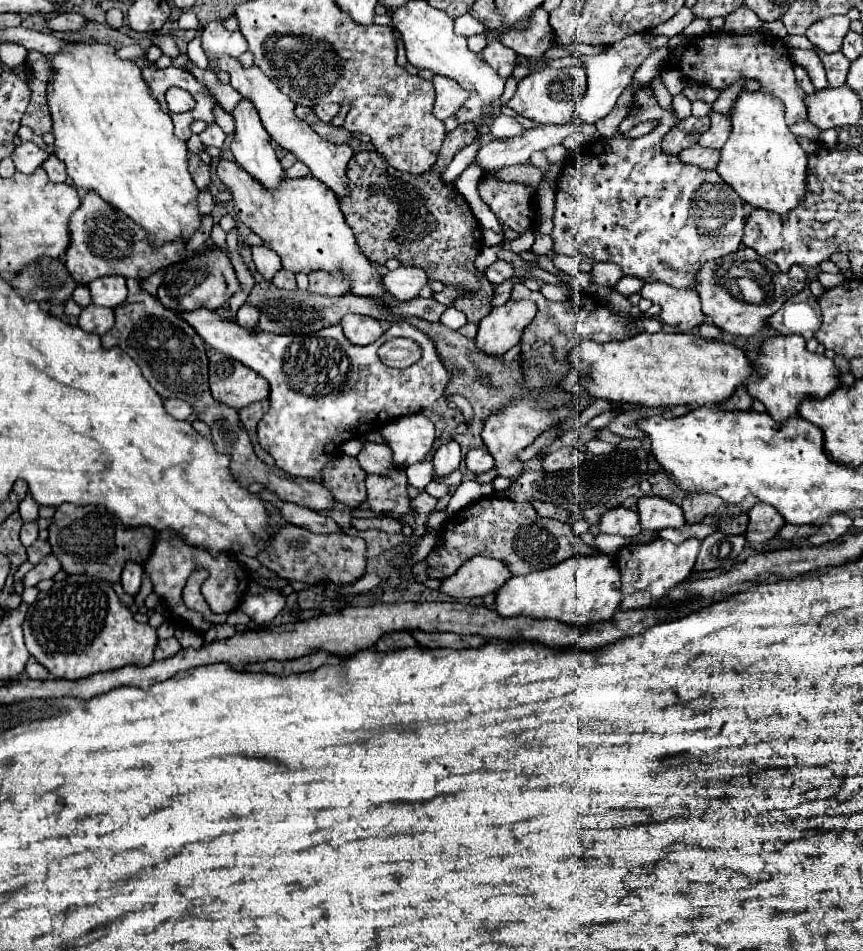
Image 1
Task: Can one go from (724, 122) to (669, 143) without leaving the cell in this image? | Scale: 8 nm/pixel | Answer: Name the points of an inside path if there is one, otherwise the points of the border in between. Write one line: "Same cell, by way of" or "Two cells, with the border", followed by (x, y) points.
Two cells, with the border (699, 143), (701, 135), (704, 132), (706, 132), (706, 130), (709, 130), (711, 126), (711, 120), (708, 115)

